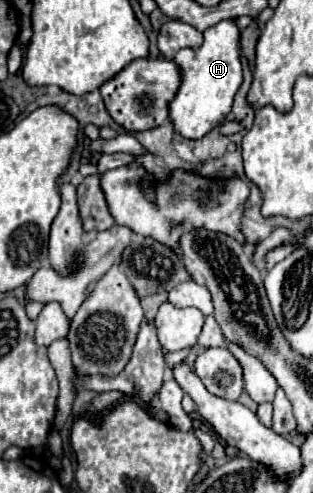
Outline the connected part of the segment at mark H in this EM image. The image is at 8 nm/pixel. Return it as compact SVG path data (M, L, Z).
M222 20L204 30L204 44L200 48L184 48L174 56L182 72L182 84L168 104L168 116L174 132L186 140L200 140L204 134L224 122L232 110L232 100L242 84L240 64L240 30L234 20Z

